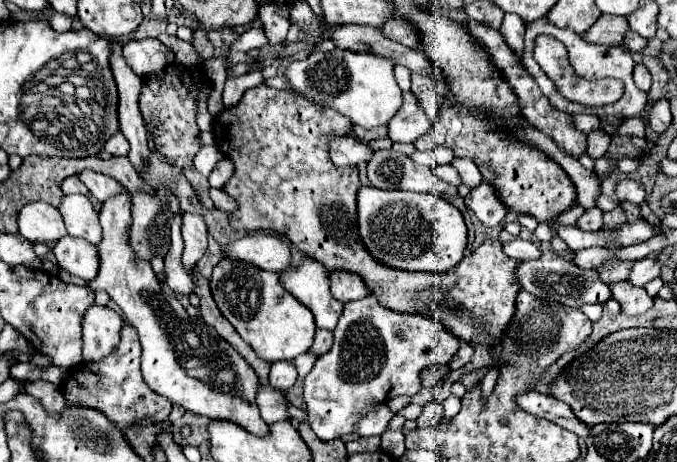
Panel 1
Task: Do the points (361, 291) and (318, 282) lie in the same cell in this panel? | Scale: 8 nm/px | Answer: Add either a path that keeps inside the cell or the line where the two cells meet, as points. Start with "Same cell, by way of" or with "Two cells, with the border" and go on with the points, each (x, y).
Two cells, with the border (329, 272), (329, 278), (331, 281), (331, 294), (334, 296), (334, 299), (337, 299), (338, 301), (341, 301), (344, 304)

